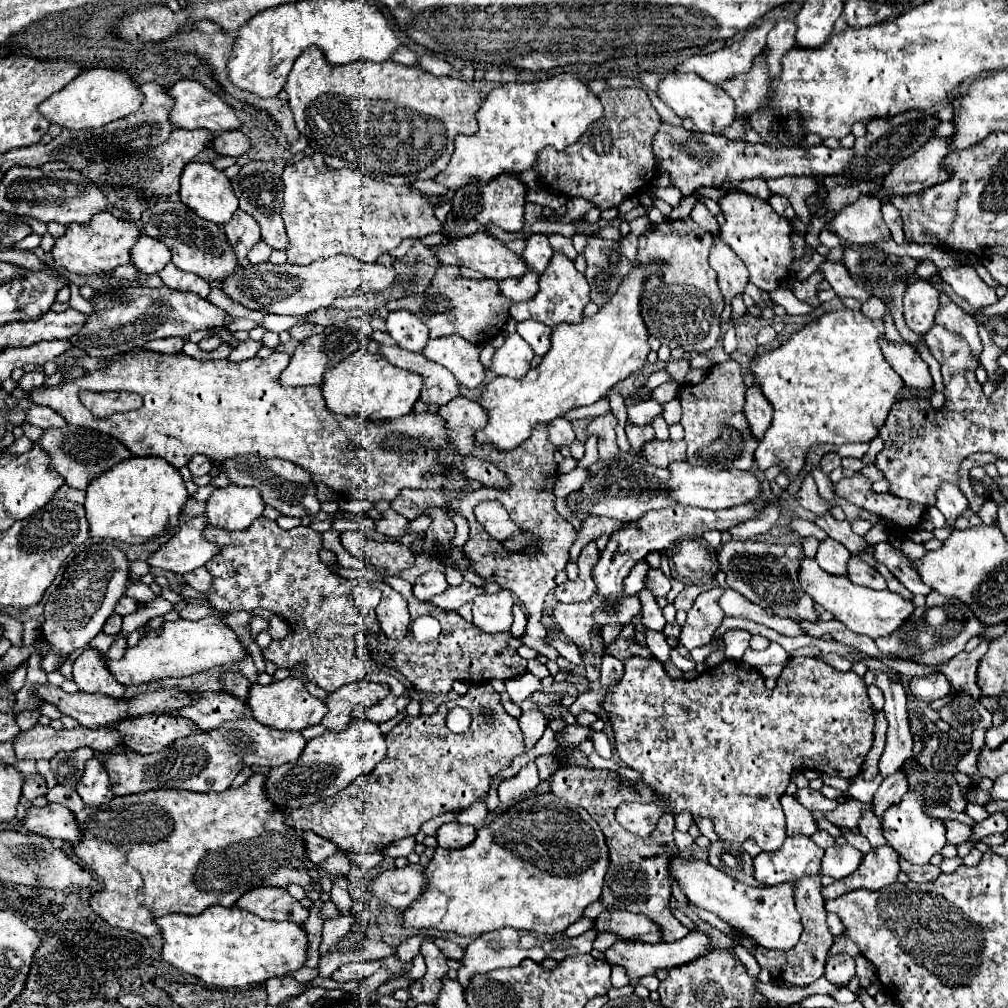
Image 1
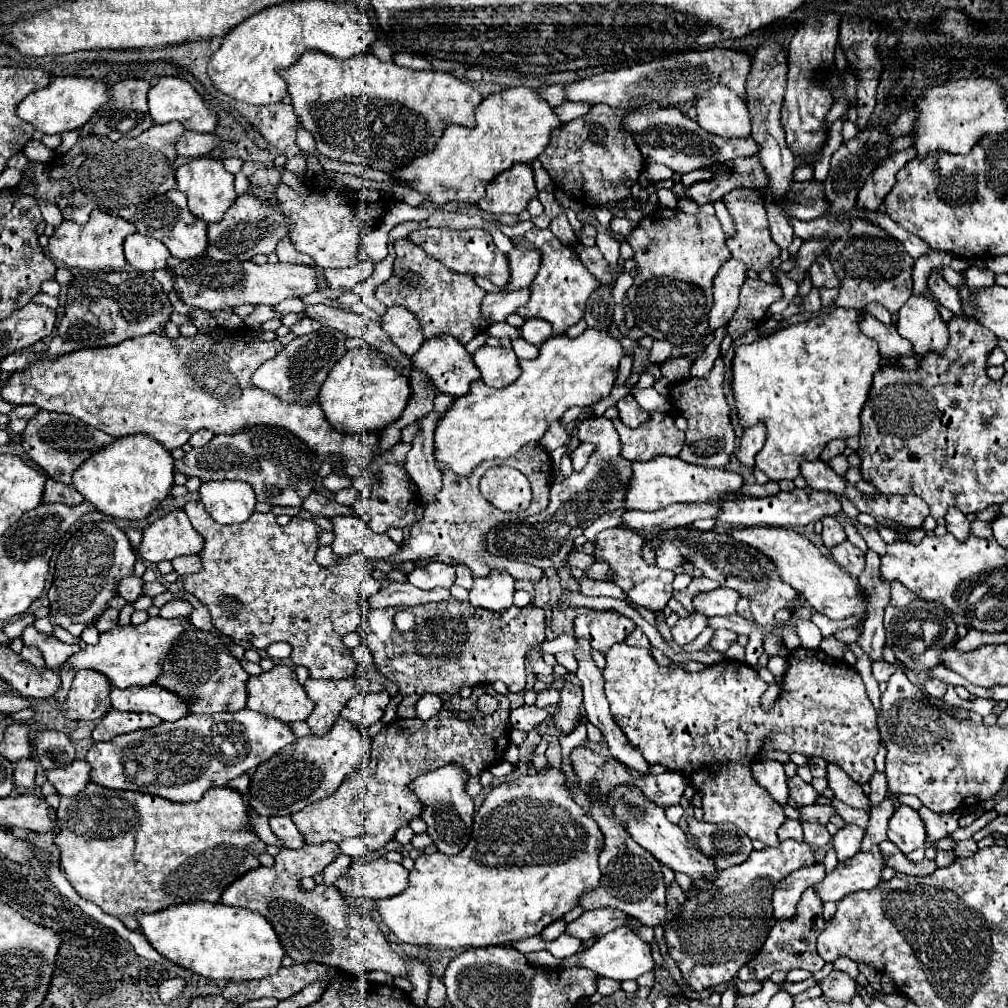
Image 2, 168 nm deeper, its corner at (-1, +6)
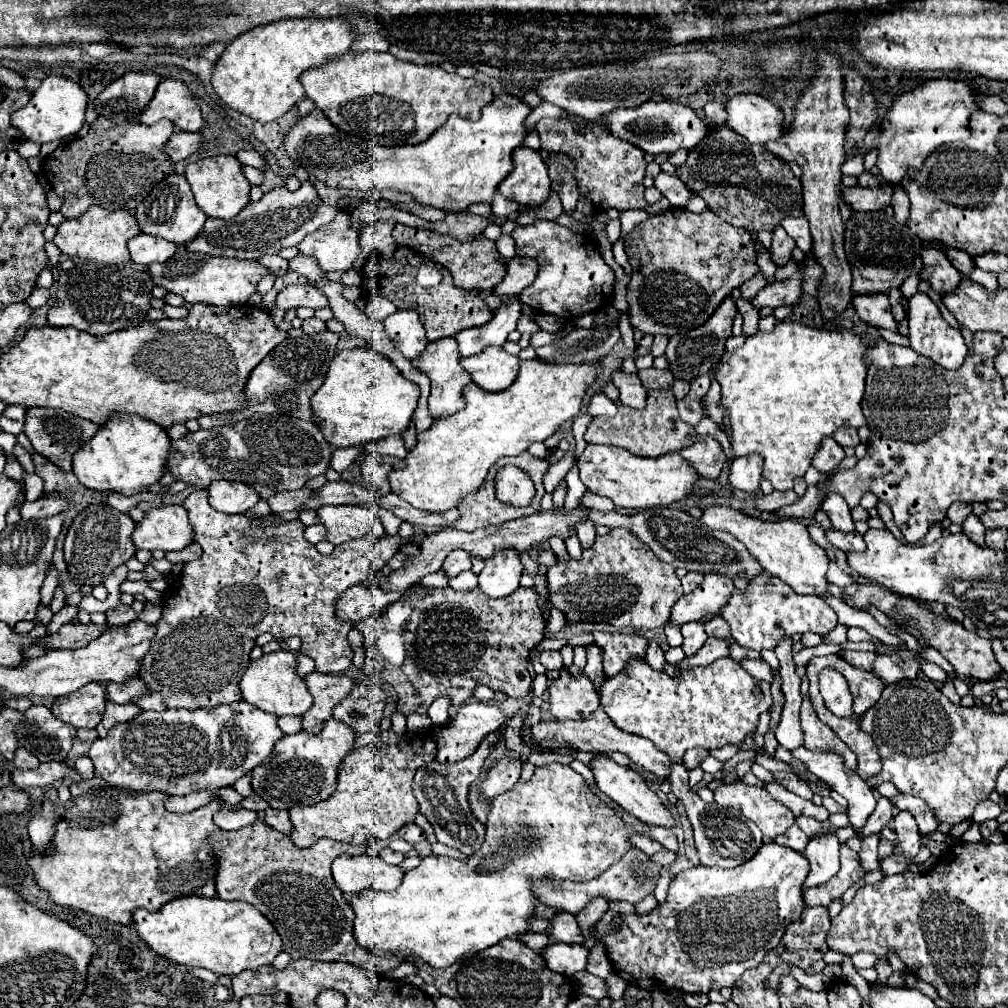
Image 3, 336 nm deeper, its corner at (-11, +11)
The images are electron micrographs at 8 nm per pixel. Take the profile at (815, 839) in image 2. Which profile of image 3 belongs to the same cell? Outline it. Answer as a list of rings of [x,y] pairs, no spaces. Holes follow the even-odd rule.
[[[798,816],[794,822],[796,822],[796,826],[798,826],[800,830],[804,830],[804,834],[806,834],[808,838],[812,838],[812,836],[820,836],[820,834],[822,834],[822,824],[820,824],[818,820],[814,820],[814,818]]]

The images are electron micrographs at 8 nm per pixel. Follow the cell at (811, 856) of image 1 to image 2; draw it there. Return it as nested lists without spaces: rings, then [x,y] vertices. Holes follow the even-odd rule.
[[[782,841],[778,847],[752,851],[752,855],[738,867],[728,867],[728,869],[720,871],[718,877],[714,879],[716,885],[720,887],[718,893],[710,895],[710,893],[702,893],[702,891],[694,889],[688,895],[688,901],[682,905],[680,917],[672,923],[666,923],[666,931],[664,931],[668,953],[680,967],[684,979],[696,991],[702,991],[710,985],[730,981],[738,973],[738,969],[742,965],[746,965],[746,961],[750,961],[762,949],[772,925],[776,923],[772,909],[770,909],[770,897],[772,897],[774,885],[778,881],[782,881],[782,877],[790,875],[792,871],[810,867],[814,863],[816,863],[816,857],[814,857],[814,851],[810,845],[806,845],[804,841]]]

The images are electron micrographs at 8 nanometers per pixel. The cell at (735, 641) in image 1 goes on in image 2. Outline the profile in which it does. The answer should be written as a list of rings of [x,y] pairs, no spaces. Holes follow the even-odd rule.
[[[718,629],[710,641],[710,645],[716,649],[716,651],[726,651],[734,641],[738,639],[738,635],[734,631],[728,631],[728,629]]]

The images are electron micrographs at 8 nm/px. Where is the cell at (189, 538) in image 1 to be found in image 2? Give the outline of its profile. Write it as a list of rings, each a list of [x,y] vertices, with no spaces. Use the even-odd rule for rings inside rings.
[[[174,509],[166,517],[154,521],[138,547],[144,561],[172,561],[180,555],[198,555],[202,551],[202,535],[190,525],[184,509]]]

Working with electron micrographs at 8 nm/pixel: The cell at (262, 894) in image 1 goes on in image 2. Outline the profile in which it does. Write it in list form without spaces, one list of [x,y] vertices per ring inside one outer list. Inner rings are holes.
[[[334,842],[306,845],[298,851],[282,849],[272,869],[258,867],[254,871],[248,871],[244,877],[234,881],[234,885],[230,885],[226,893],[222,893],[220,901],[224,905],[246,907],[264,915],[274,925],[286,949],[286,955],[292,957],[296,963],[316,961],[332,965],[340,971],[356,971],[362,975],[378,969],[390,973],[392,977],[406,977],[414,987],[414,1003],[418,1007],[424,1007],[424,999],[430,989],[430,979],[434,977],[428,963],[396,955],[390,949],[386,937],[382,935],[380,925],[372,917],[364,915],[360,907],[348,905],[342,893],[338,893],[334,887],[318,885],[314,891],[298,889],[301,876],[314,877],[321,874],[340,854],[340,845]]]

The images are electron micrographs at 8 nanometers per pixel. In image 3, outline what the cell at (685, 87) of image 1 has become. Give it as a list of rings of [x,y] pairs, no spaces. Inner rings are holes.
[[[738,94],[726,104],[726,124],[750,144],[764,146],[784,134],[784,114],[760,94]]]

